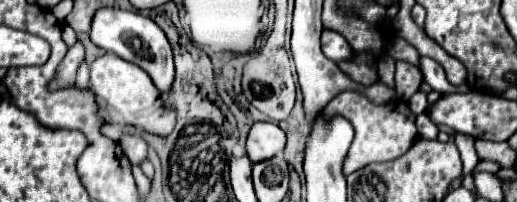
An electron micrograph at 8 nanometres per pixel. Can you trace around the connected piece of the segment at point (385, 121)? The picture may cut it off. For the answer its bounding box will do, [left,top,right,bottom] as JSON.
[326,91,418,175]

